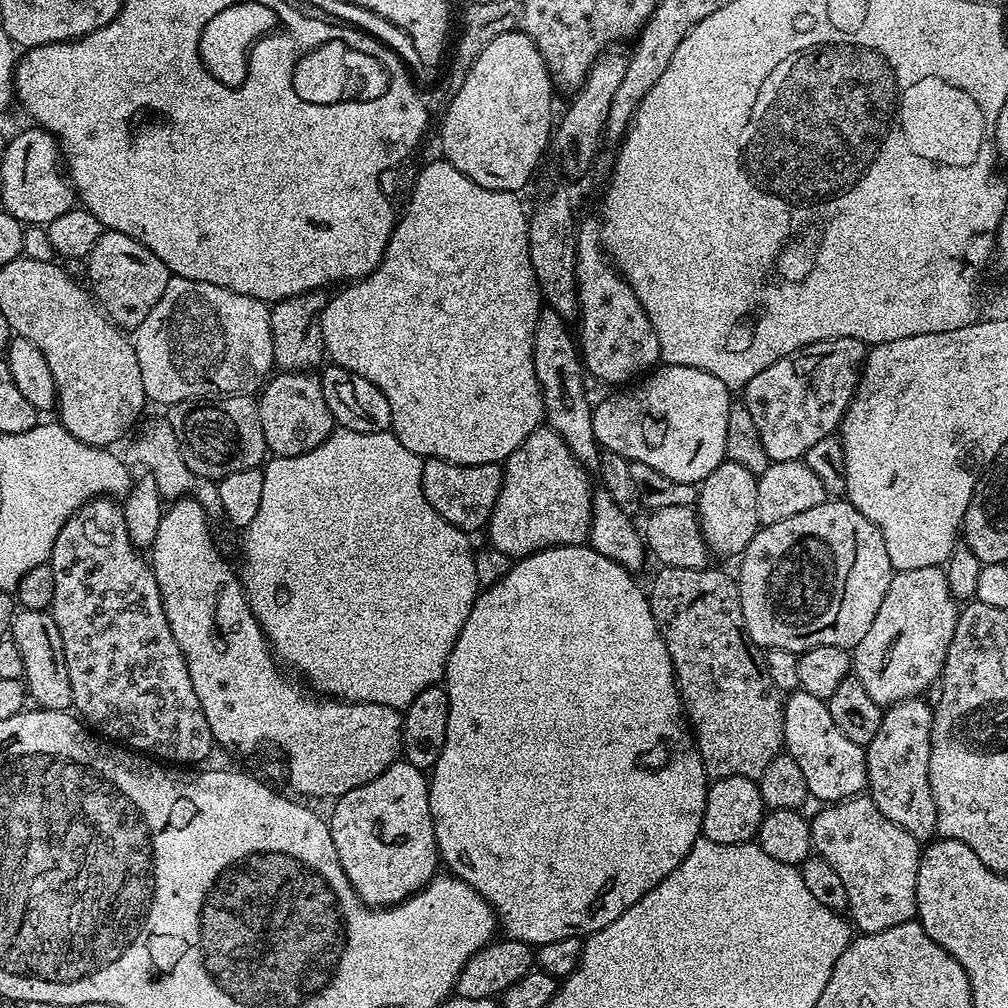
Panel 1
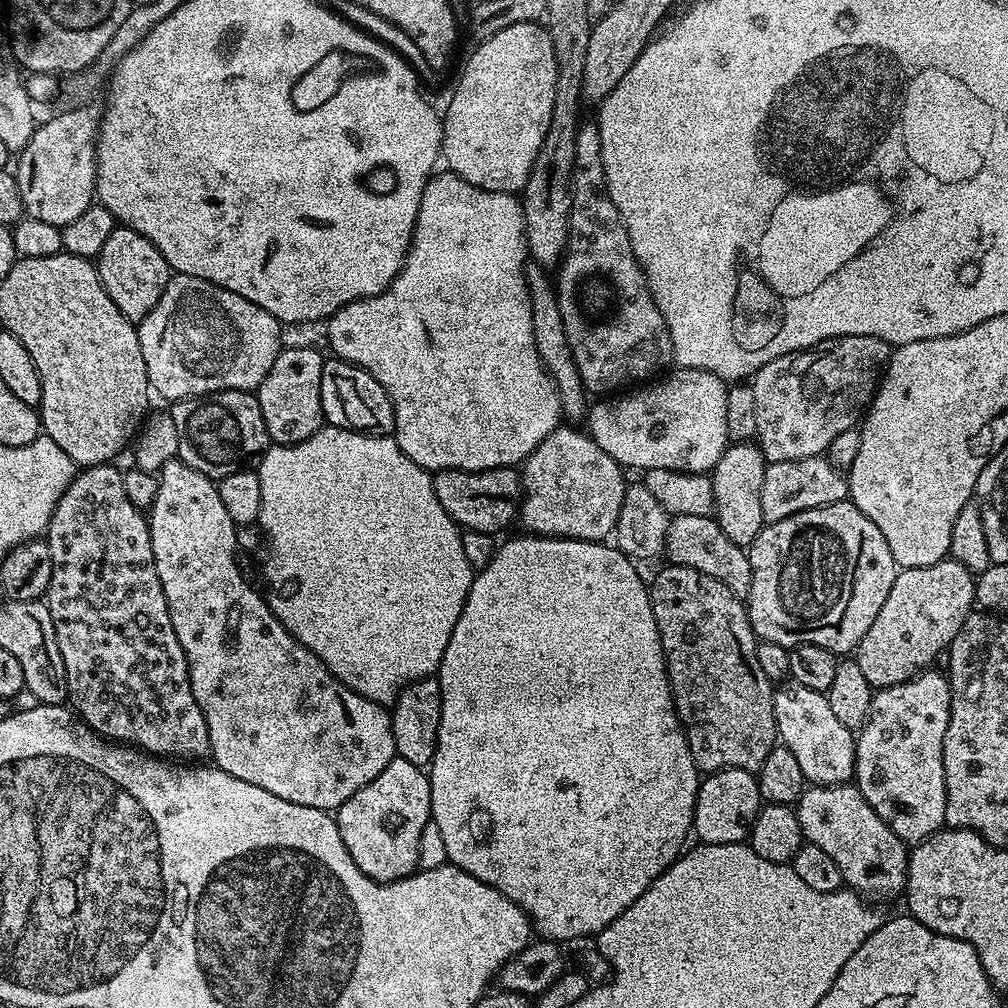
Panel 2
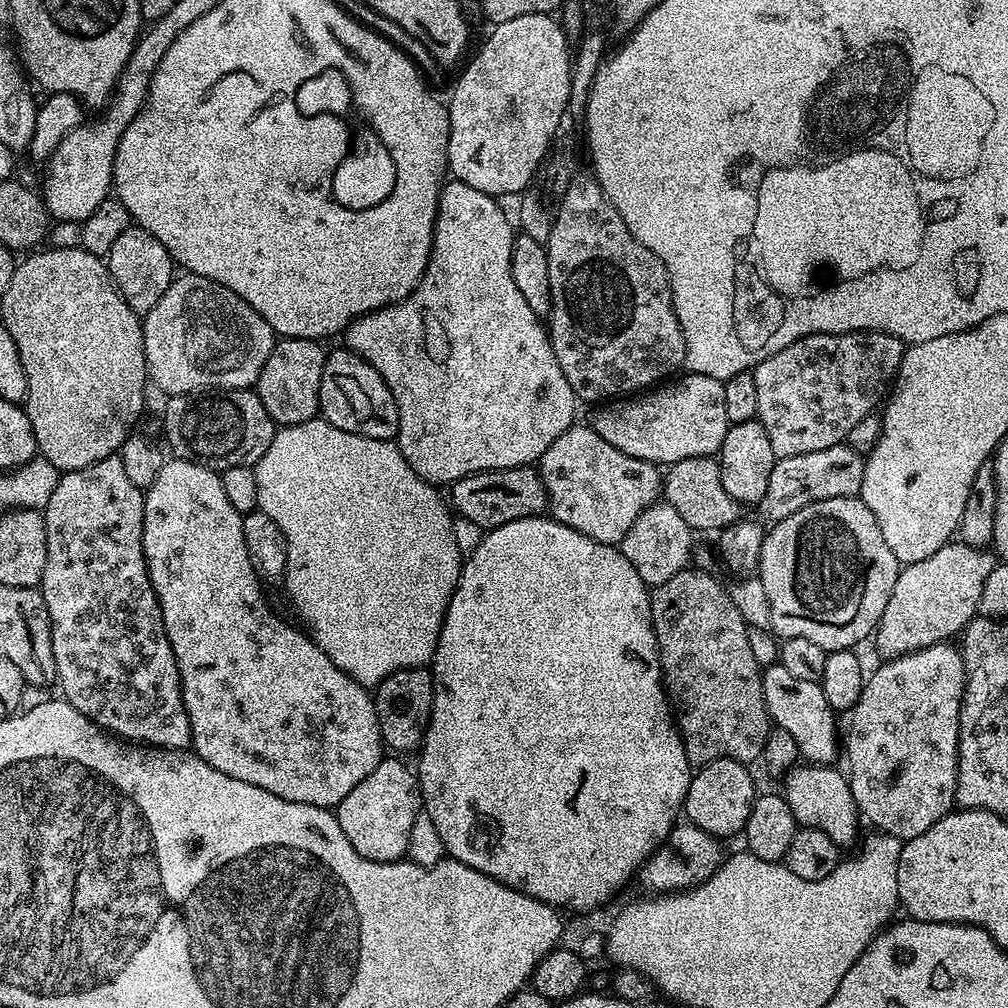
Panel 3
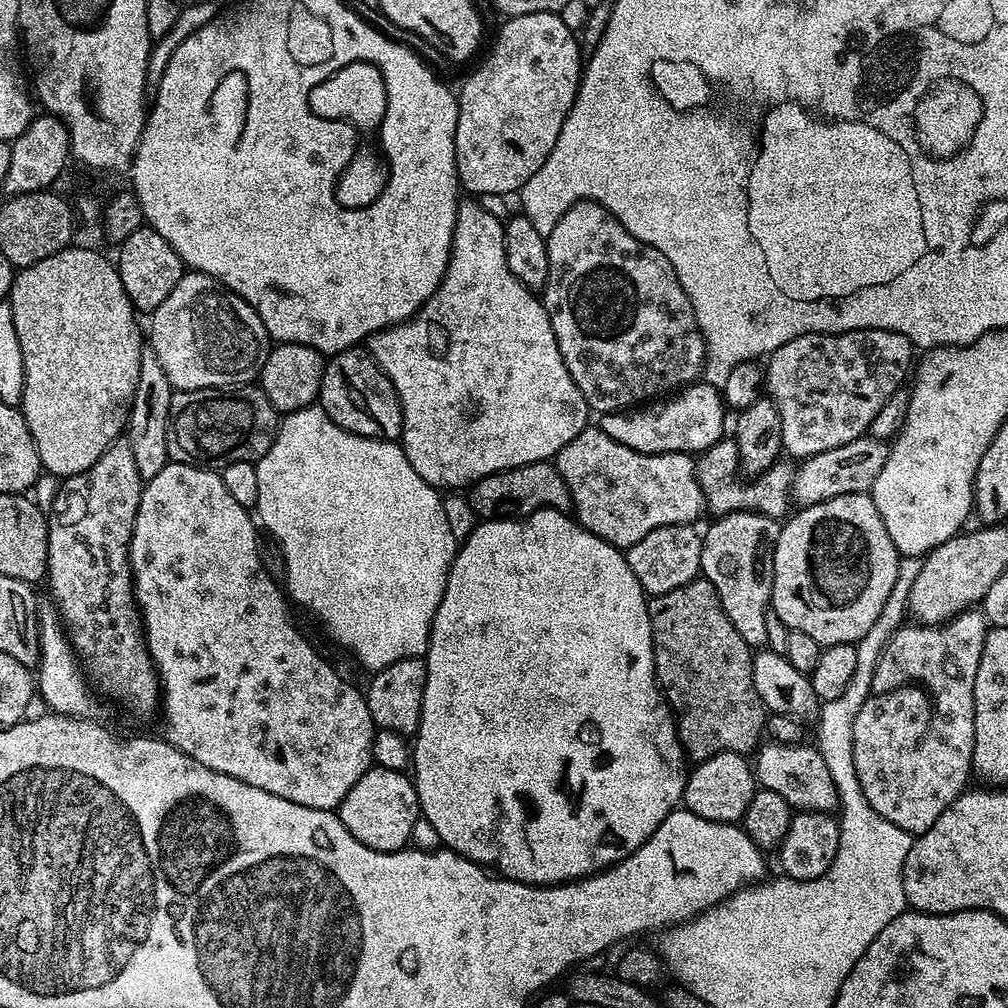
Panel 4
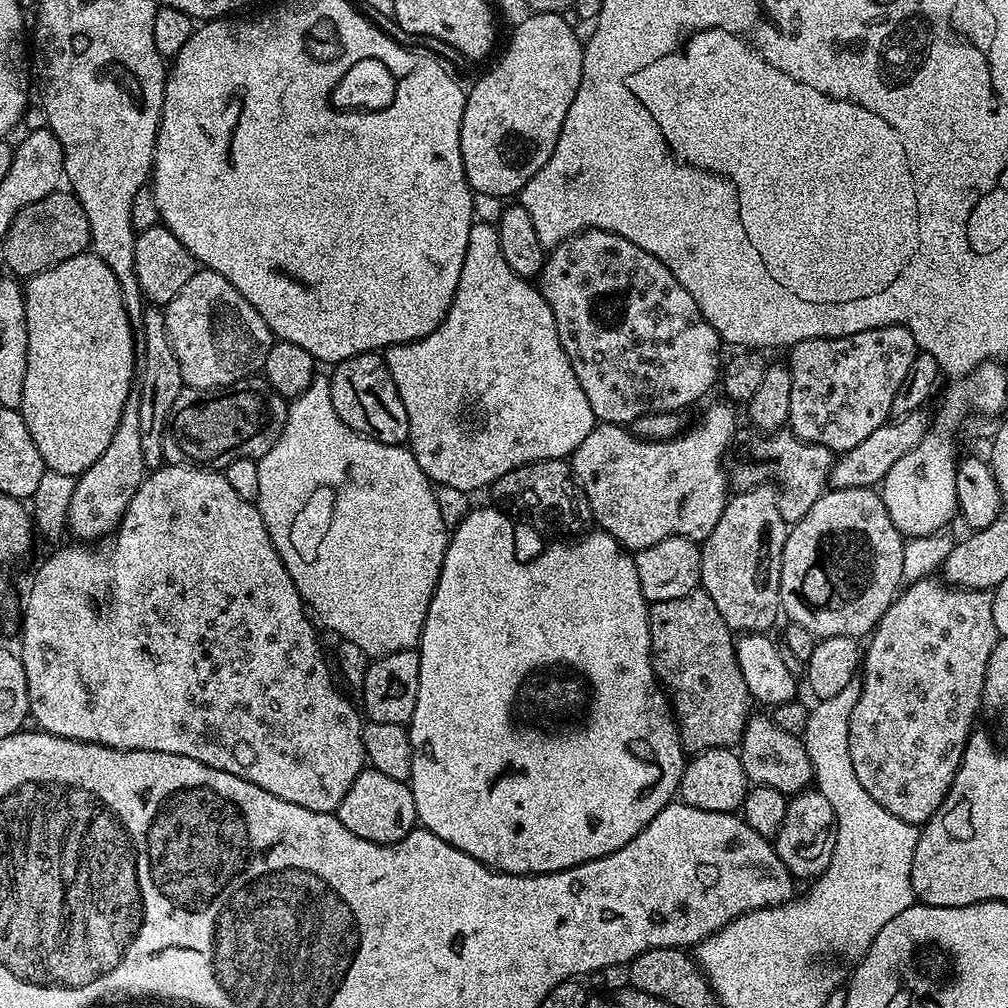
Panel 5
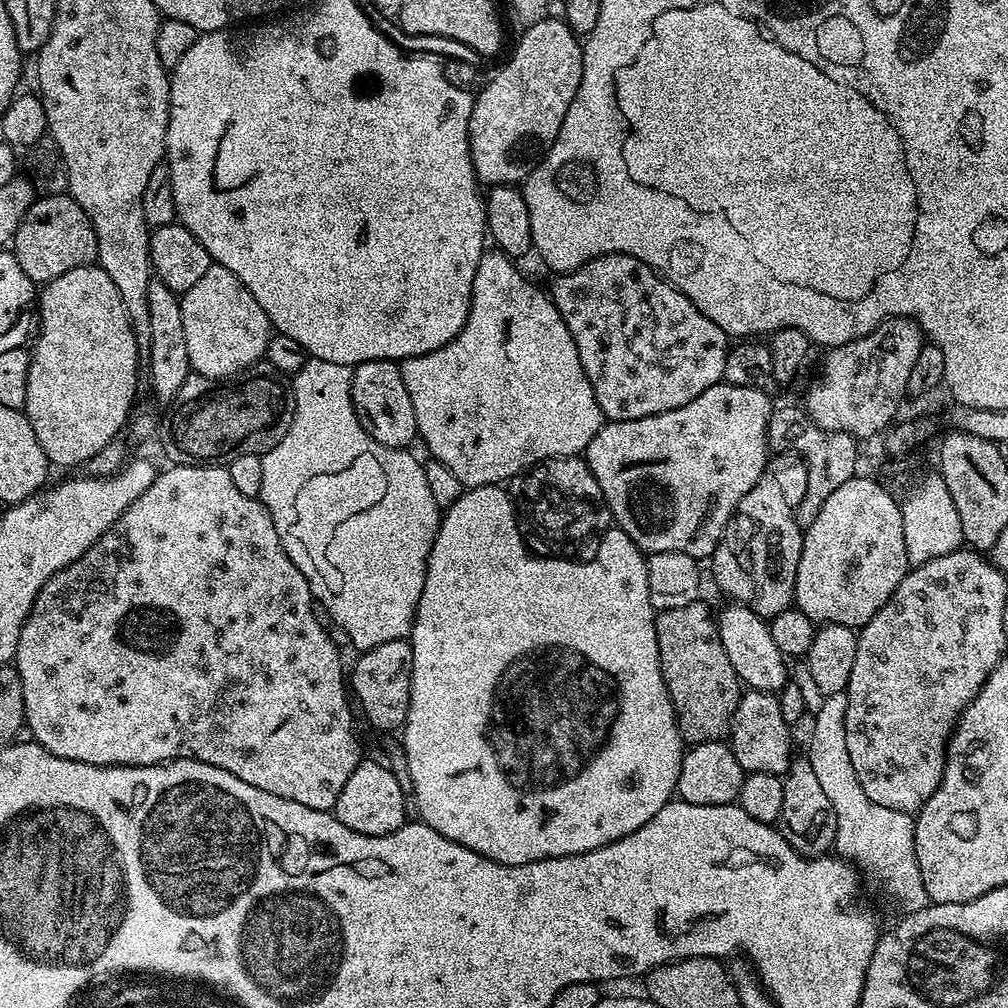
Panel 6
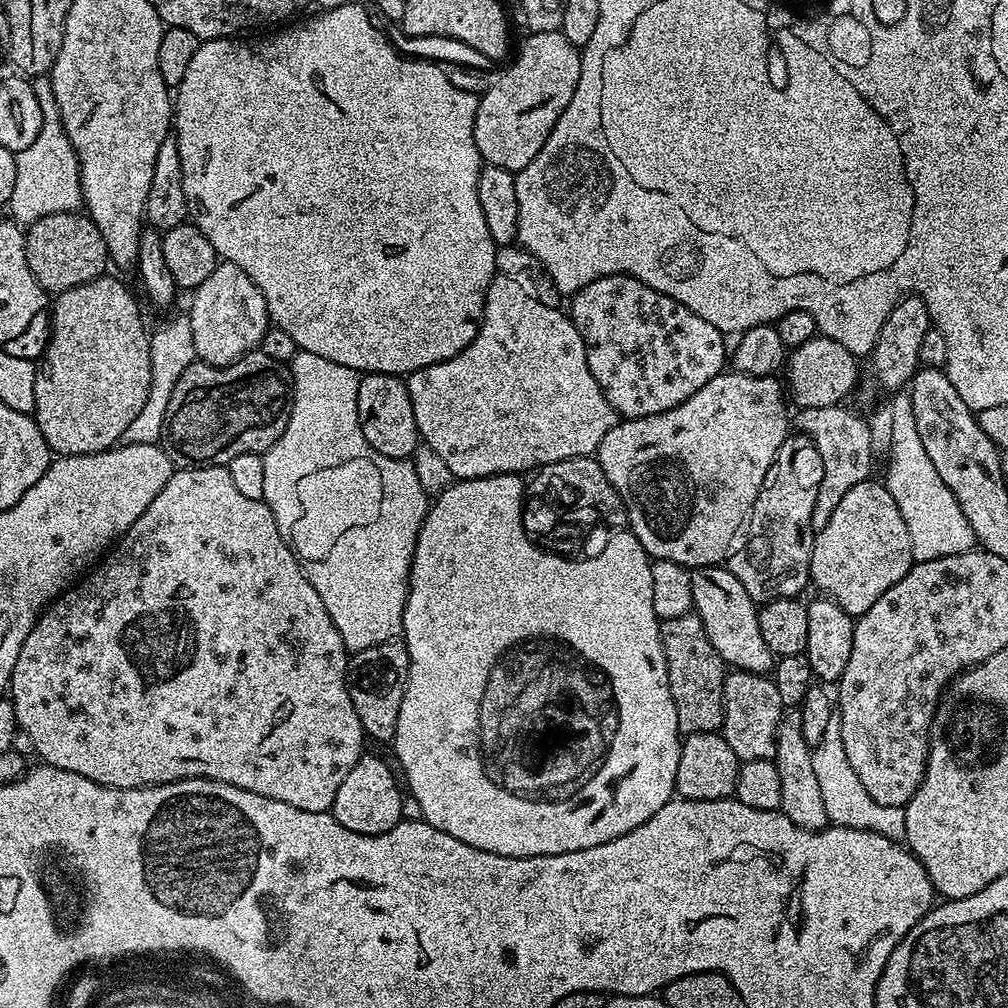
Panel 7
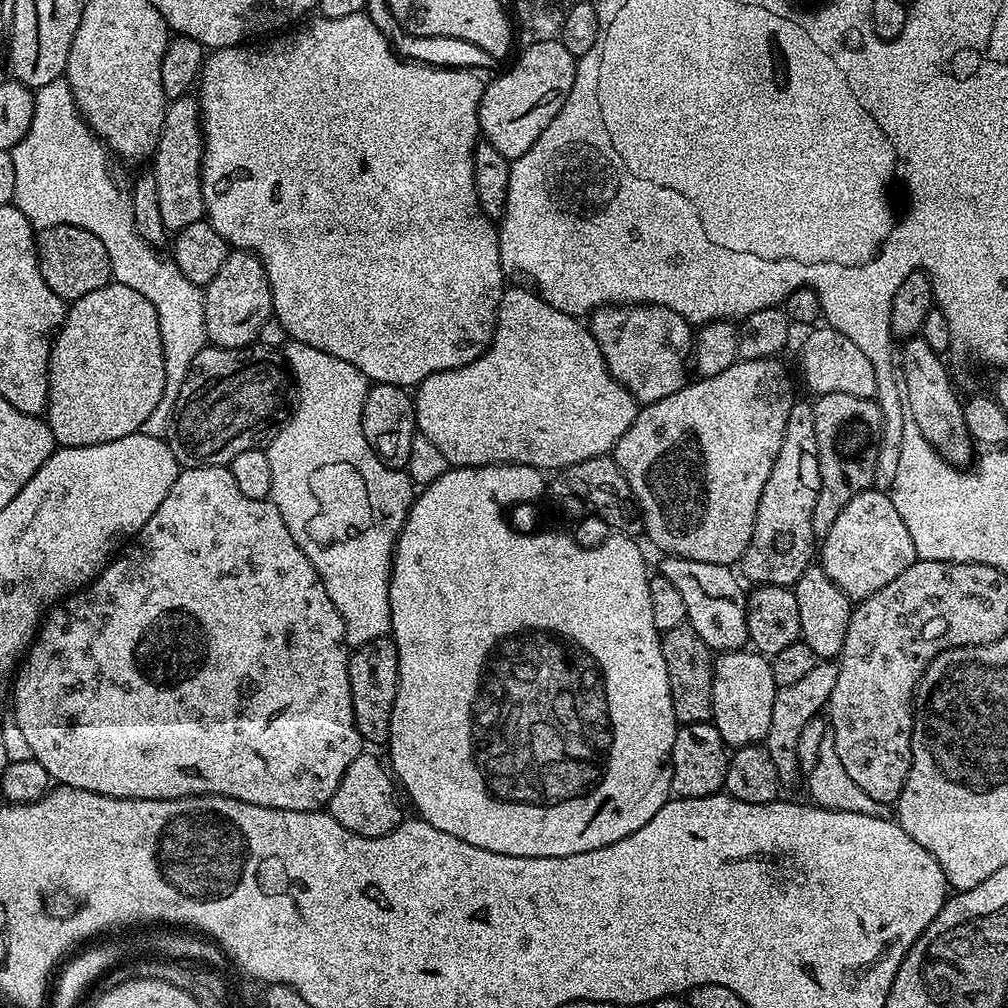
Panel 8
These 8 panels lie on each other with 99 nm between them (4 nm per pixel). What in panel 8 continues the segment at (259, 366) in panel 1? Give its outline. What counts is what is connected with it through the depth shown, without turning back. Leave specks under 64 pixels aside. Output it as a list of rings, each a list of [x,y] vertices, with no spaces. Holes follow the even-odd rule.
[[[239,250],[229,251],[222,270],[203,289],[206,334],[217,348],[246,348],[259,337],[262,322],[272,315],[272,291],[264,276],[259,256]]]

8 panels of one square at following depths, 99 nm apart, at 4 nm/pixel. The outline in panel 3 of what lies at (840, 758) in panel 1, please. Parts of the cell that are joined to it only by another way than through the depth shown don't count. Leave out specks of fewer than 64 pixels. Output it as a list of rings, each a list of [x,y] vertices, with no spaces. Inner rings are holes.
[[[778,662],[763,669],[762,694],[766,702],[769,721],[775,727],[785,728],[798,745],[801,757],[807,763],[817,766],[832,766],[837,763],[836,751],[841,751],[842,744],[836,741],[837,713],[832,711],[826,694],[822,694],[819,684],[805,682],[795,674],[786,671],[786,666]]]

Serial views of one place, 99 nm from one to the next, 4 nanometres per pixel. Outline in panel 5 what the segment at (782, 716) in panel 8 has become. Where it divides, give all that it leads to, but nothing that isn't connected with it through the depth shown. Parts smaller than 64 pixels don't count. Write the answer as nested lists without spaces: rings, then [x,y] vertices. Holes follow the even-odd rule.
[[[819,790],[796,793],[788,802],[786,818],[774,837],[774,847],[782,866],[797,881],[811,882],[828,869],[836,845],[836,811]]]

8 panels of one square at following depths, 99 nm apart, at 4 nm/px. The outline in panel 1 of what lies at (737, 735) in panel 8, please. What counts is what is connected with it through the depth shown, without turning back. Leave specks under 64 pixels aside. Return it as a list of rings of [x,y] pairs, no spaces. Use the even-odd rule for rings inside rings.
[[[867,795],[854,796],[839,804],[824,804],[821,812],[811,817],[812,847],[815,855],[826,858],[836,871],[846,889],[848,899],[847,915],[861,933],[890,930],[908,920],[916,920],[916,883],[922,851],[921,841],[916,840],[902,826],[890,822],[882,810]]]

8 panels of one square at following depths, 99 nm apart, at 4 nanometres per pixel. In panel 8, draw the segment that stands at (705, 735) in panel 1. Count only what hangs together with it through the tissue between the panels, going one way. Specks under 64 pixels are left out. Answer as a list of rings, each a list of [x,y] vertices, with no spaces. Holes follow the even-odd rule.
[[[688,623],[665,631],[660,637],[662,658],[666,662],[666,678],[670,682],[672,715],[677,725],[706,724],[712,719],[712,665],[714,653],[698,638],[698,634]]]

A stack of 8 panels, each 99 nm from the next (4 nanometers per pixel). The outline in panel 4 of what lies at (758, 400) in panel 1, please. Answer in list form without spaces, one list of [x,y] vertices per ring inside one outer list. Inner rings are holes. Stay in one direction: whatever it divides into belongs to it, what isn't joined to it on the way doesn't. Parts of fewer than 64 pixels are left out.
[[[877,328],[849,332],[811,332],[786,342],[786,346],[778,346],[778,350],[767,357],[764,383],[767,395],[778,410],[778,418],[782,418],[783,451],[789,457],[807,458],[822,454],[822,450],[834,450],[834,446],[846,446],[846,442],[854,442],[865,435],[870,422],[874,422],[878,415],[878,410],[890,402],[895,392],[901,391],[903,384],[900,383],[909,379],[914,364],[912,352],[913,344],[902,334]]]

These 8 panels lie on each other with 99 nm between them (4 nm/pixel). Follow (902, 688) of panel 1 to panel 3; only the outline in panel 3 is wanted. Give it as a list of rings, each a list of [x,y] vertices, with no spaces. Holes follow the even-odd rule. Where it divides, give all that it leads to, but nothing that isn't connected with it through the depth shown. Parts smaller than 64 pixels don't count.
[[[949,542],[934,550],[930,558],[922,558],[922,562],[903,565],[874,633],[881,657],[905,656],[959,637],[964,627],[976,619],[982,586],[986,586],[986,578],[990,578],[997,563],[991,551]]]

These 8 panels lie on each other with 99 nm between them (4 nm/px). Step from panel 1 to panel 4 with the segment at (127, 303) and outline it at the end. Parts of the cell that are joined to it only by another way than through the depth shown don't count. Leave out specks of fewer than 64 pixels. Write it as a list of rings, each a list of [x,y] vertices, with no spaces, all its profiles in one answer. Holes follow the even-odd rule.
[[[143,226],[134,230],[119,245],[118,251],[122,286],[137,313],[150,314],[155,308],[162,306],[162,302],[170,298],[170,290],[174,290],[174,286],[178,286],[178,282],[184,277],[186,265],[178,258],[174,246],[170,246],[170,242],[166,242],[166,238],[162,238],[162,234],[158,234],[153,228]]]

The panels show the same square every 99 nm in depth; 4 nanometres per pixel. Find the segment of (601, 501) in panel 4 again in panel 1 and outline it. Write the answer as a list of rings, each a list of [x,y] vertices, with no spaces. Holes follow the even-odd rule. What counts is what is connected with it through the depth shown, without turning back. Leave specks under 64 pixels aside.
[[[547,426],[536,428],[526,438],[526,442],[522,442],[522,446],[518,446],[518,450],[514,450],[503,461],[500,493],[486,525],[487,543],[511,558],[529,556],[543,548],[558,548],[561,544],[583,545],[587,541],[592,521],[594,484],[588,481],[588,476],[589,473],[581,468],[574,454],[570,454],[566,442],[558,438],[554,429]]]

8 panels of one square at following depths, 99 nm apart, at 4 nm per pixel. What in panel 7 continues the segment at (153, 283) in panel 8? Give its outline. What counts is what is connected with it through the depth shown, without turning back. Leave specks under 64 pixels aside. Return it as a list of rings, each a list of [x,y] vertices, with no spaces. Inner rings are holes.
[[[47,75],[37,76],[31,81],[34,95],[42,108],[44,121],[38,138],[26,150],[16,153],[14,194],[10,194],[7,211],[11,219],[21,226],[38,222],[46,214],[75,212],[81,207],[84,195],[80,189],[80,163],[70,138],[66,138],[56,99],[52,93],[52,82]],[[180,314],[165,324],[160,324],[150,336],[150,394],[146,394],[146,403],[142,411],[130,421],[130,426],[122,433],[120,444],[155,444],[164,435],[166,406],[170,406],[170,394],[182,378],[182,370],[197,359],[194,350],[194,334],[190,334],[190,322],[187,315]]]

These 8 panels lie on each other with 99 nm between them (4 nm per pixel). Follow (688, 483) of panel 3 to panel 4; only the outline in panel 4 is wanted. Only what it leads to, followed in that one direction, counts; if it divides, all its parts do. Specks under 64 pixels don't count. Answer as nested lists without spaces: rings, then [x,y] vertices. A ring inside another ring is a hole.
[[[721,438],[717,444],[707,448],[705,452],[695,457],[696,477],[698,486],[704,495],[704,507],[713,517],[725,516],[731,512],[757,512],[763,516],[780,522],[789,515],[792,502],[793,465],[788,465],[787,459],[781,458],[755,477],[752,484],[743,484],[738,475],[738,457],[736,445],[731,439]]]

